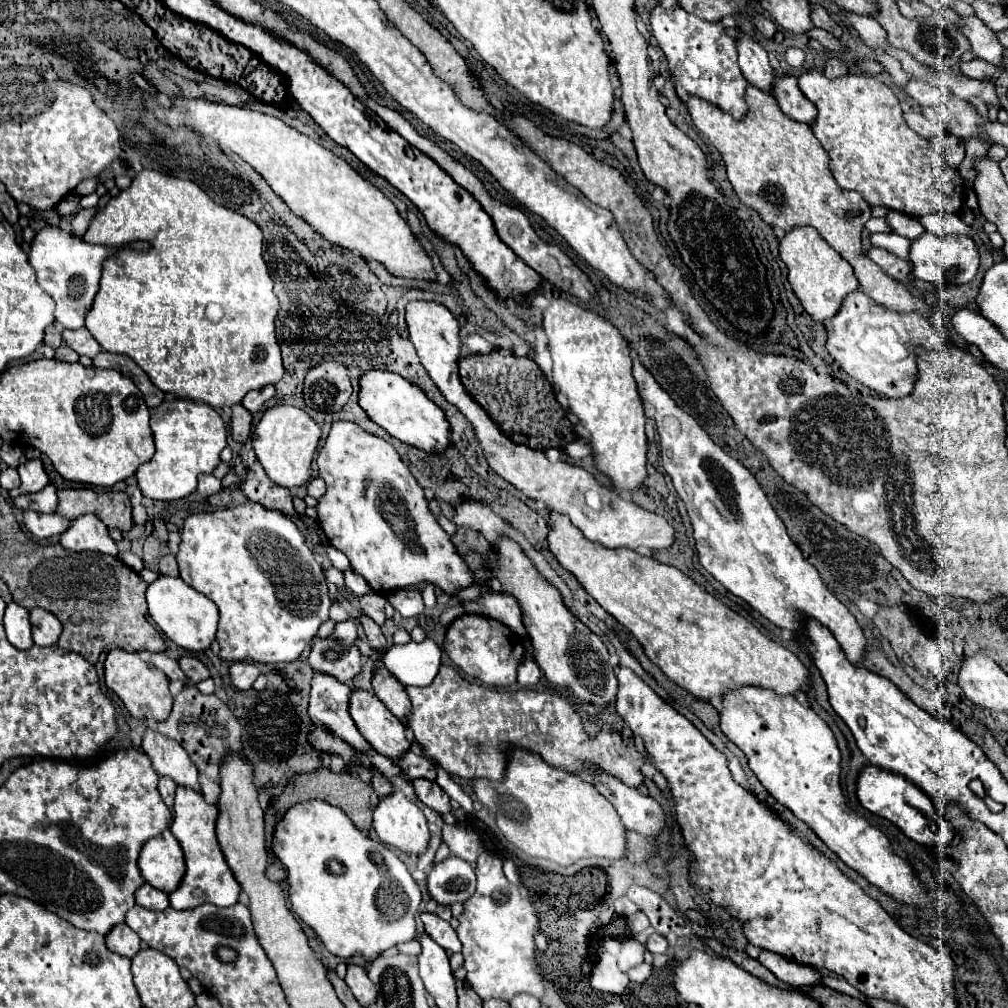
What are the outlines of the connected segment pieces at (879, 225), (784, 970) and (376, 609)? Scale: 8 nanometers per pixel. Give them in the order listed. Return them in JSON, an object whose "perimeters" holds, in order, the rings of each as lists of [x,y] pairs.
{"perimeters":[[[[870,217],[864,227],[866,227],[870,233],[876,233],[876,231],[892,231],[892,229],[888,227],[888,223],[886,223],[884,217]]],[[[762,953],[758,961],[768,967],[780,981],[790,981],[790,983],[800,983],[800,981],[813,981],[813,984],[822,984],[821,974],[818,970],[810,966],[792,963],[776,953]]],[[[368,593],[368,595],[362,595],[360,599],[360,607],[362,607],[362,613],[368,615],[370,619],[374,619],[378,625],[382,625],[386,621],[384,617],[384,605],[386,605],[386,597],[384,595],[378,595],[378,593]]]]}

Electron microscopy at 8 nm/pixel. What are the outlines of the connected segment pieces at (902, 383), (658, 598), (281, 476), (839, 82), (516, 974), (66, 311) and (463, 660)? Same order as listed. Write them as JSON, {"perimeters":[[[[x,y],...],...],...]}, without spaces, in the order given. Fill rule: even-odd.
{"perimeters":[[[[856,289],[844,297],[838,313],[828,321],[826,331],[826,349],[840,363],[840,367],[872,391],[894,399],[912,393],[914,383],[918,381],[916,347],[938,351],[954,345],[954,341],[944,339],[938,327],[920,313],[894,313],[892,309],[870,301],[862,289]]],[[[550,513],[548,525],[550,551],[558,563],[578,579],[590,597],[594,597],[614,619],[618,619],[618,623],[622,623],[636,637],[650,661],[656,663],[670,681],[688,689],[694,697],[710,701],[712,697],[724,697],[728,691],[740,689],[744,685],[772,689],[778,695],[796,695],[798,691],[810,689],[810,673],[792,651],[770,641],[748,619],[720,603],[714,595],[706,593],[680,569],[660,563],[652,557],[642,557],[630,549],[608,549],[602,543],[594,543],[586,539],[580,529],[570,523],[568,517],[558,513]]],[[[276,405],[266,409],[260,423],[256,425],[252,447],[266,475],[274,483],[292,489],[312,479],[312,459],[314,459],[318,441],[320,441],[320,427],[306,411],[292,405]]],[[[812,67],[808,71],[802,71],[798,87],[818,109],[818,115],[810,127],[814,137],[826,149],[830,157],[830,171],[842,189],[860,193],[870,205],[882,205],[912,217],[922,217],[928,213],[960,213],[964,201],[964,181],[960,173],[946,165],[944,157],[932,149],[932,143],[928,139],[908,129],[902,117],[900,101],[886,83],[866,73],[848,73],[846,77],[830,81],[822,73],[822,69]]],[[[482,853],[478,857],[476,877],[478,877],[476,893],[464,903],[464,913],[458,917],[460,925],[456,929],[458,939],[462,941],[466,981],[480,995],[482,1001],[488,1001],[488,999],[510,1001],[516,993],[532,993],[534,997],[542,997],[544,995],[542,977],[534,971],[534,965],[532,965],[534,953],[536,953],[534,933],[538,929],[538,917],[534,911],[534,905],[530,903],[530,899],[522,887],[508,883],[508,879],[502,873],[502,859],[496,855]]],[[[44,225],[30,243],[28,261],[36,271],[36,281],[44,291],[56,301],[56,323],[66,329],[84,327],[86,313],[92,307],[92,301],[100,287],[102,265],[108,257],[116,255],[112,247],[94,245],[84,241],[82,235],[74,235],[72,231],[64,231],[60,225]]],[[[464,613],[448,625],[442,647],[452,663],[470,679],[478,679],[480,683],[496,689],[510,689],[516,685],[516,671],[524,659],[524,647],[520,637],[496,619]]]]}

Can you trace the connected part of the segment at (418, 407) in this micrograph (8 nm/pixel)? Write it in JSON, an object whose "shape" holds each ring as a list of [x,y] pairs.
{"shape":[[[370,371],[360,379],[360,407],[368,413],[368,417],[384,427],[392,437],[422,449],[430,455],[442,455],[446,453],[450,445],[450,423],[446,421],[446,415],[442,409],[430,401],[424,391],[406,379],[402,379],[396,373],[386,371]]]}

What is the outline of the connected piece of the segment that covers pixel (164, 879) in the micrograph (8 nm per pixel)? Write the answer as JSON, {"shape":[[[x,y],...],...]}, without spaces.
{"shape":[[[168,829],[144,843],[138,857],[138,869],[144,881],[156,889],[172,893],[178,887],[186,871],[184,853]]]}

